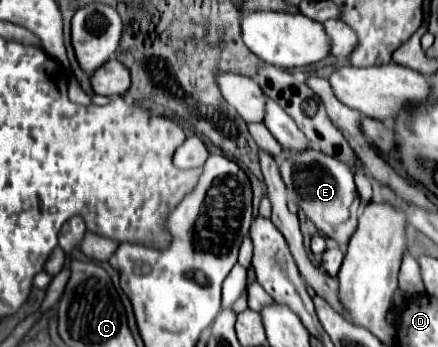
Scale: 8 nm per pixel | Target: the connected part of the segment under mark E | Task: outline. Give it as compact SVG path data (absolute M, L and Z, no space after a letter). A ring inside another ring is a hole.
M313 147L303 151L283 149L279 169L281 179L287 185L287 195L305 211L305 215L315 223L315 227L325 233L325 237L345 249L353 231L357 229L359 215L359 193L355 189L351 169L341 161L335 161L335 157L327 157Z

